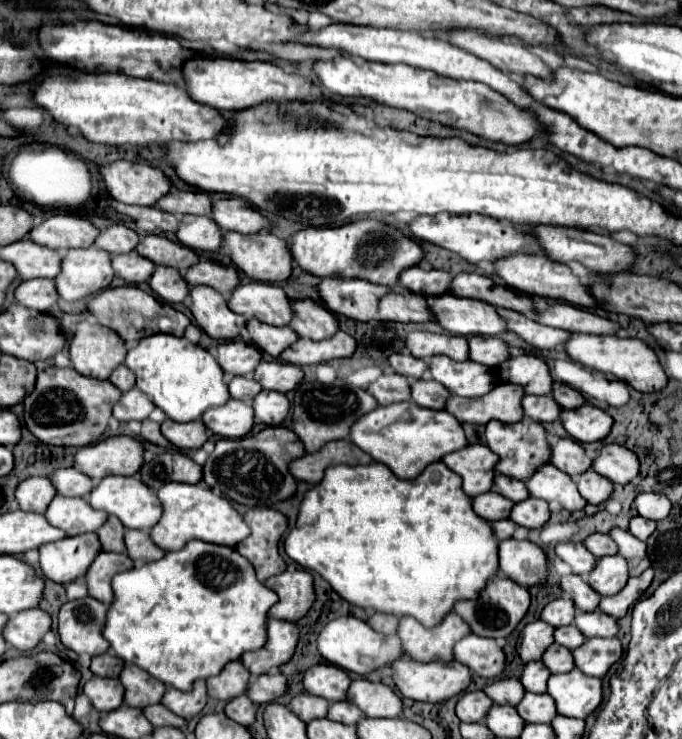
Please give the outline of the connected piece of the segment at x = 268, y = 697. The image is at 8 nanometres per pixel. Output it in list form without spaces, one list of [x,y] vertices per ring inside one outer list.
[[[269,671],[269,673],[263,673],[259,677],[253,677],[249,681],[249,687],[247,687],[245,695],[255,705],[267,705],[267,703],[275,701],[279,695],[283,695],[285,689],[287,689],[285,677],[277,671]]]

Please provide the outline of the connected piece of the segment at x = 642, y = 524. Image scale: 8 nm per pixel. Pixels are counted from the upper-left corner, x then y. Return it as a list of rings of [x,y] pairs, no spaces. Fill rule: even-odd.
[[[633,517],[631,519],[631,523],[629,523],[629,531],[637,537],[637,539],[641,539],[641,541],[645,541],[653,531],[655,531],[655,521],[651,521],[651,519],[645,519],[645,517]]]

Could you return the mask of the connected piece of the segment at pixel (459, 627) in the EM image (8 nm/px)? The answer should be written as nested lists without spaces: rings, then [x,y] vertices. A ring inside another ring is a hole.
[[[453,611],[429,629],[413,617],[399,617],[397,627],[403,651],[413,661],[453,661],[453,645],[469,633],[469,625]]]

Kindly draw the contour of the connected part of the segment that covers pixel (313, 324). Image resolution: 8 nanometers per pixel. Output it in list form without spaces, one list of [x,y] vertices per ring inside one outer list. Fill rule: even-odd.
[[[311,299],[293,303],[293,319],[289,327],[299,335],[313,341],[325,339],[337,331],[337,317]]]

